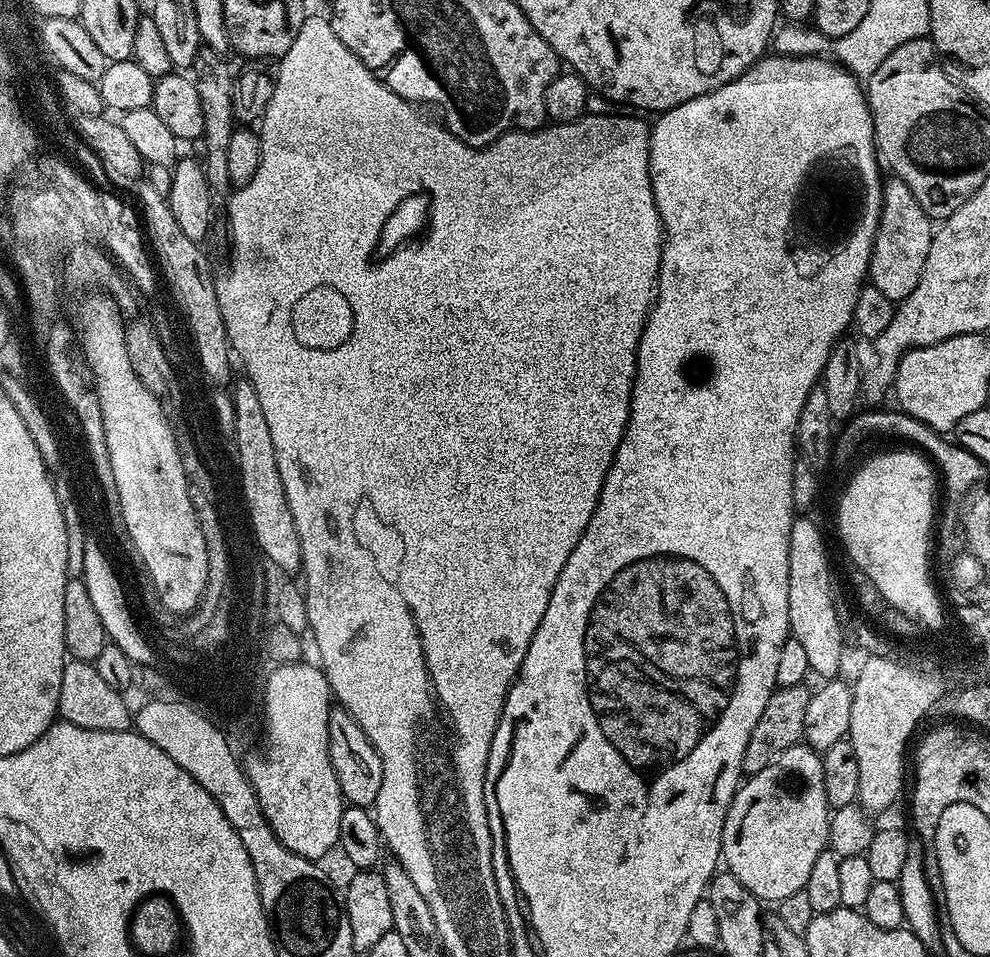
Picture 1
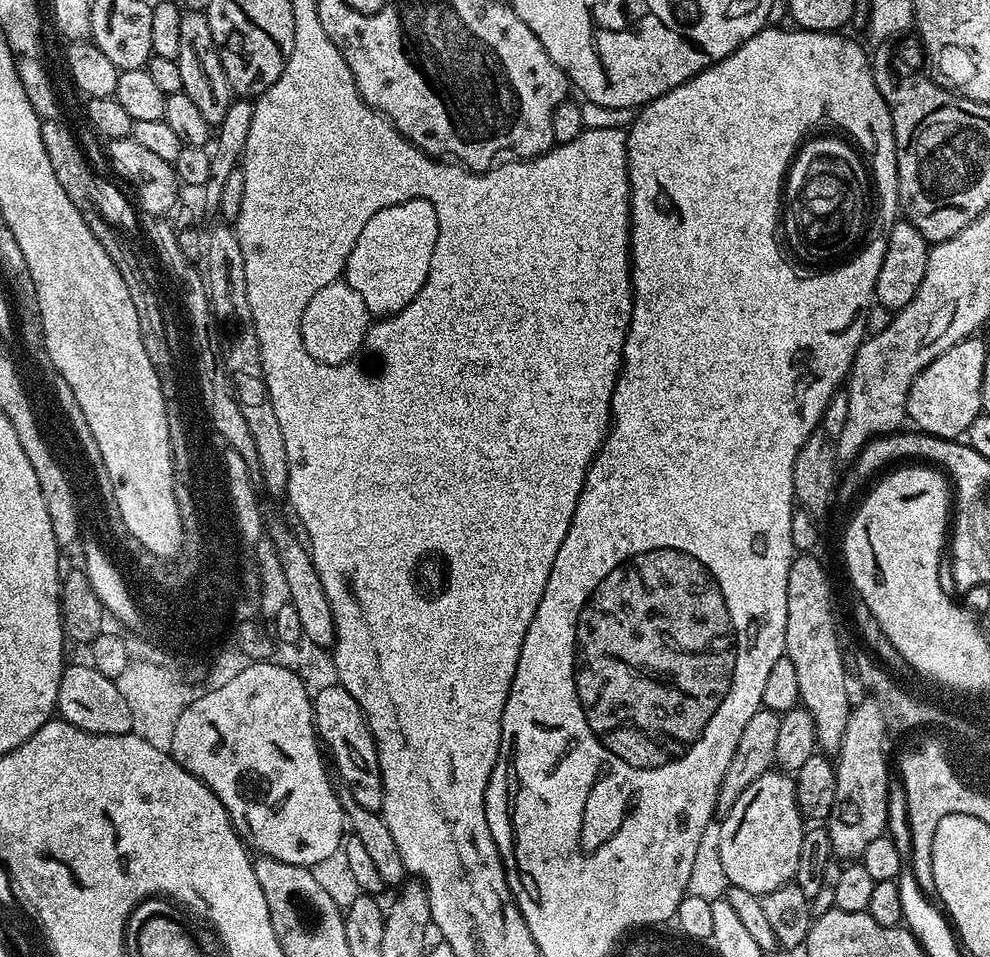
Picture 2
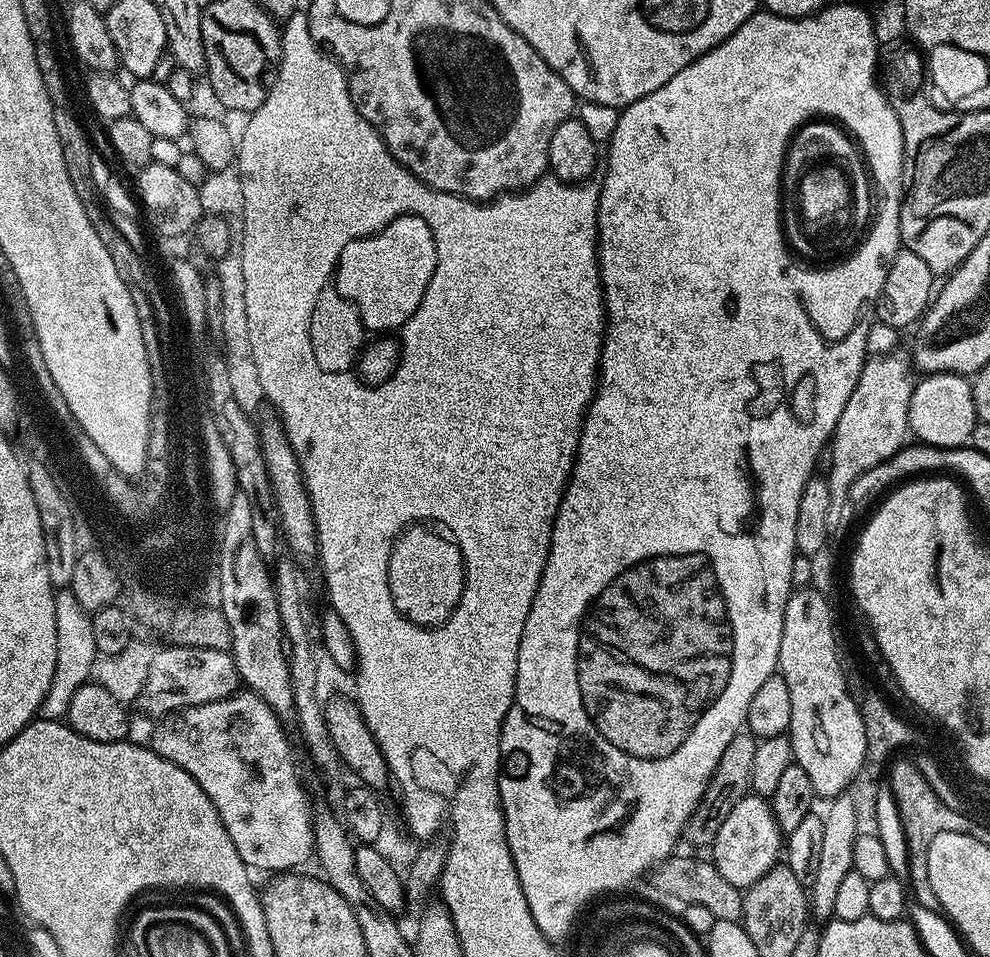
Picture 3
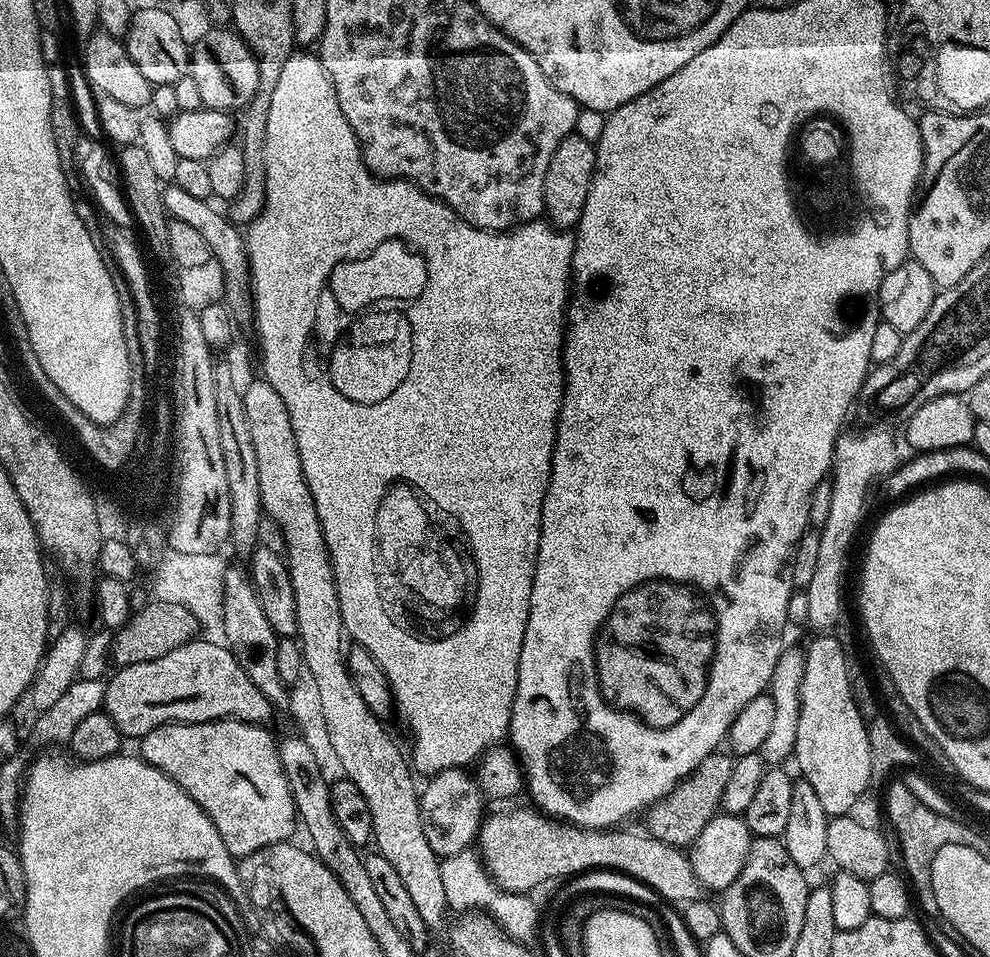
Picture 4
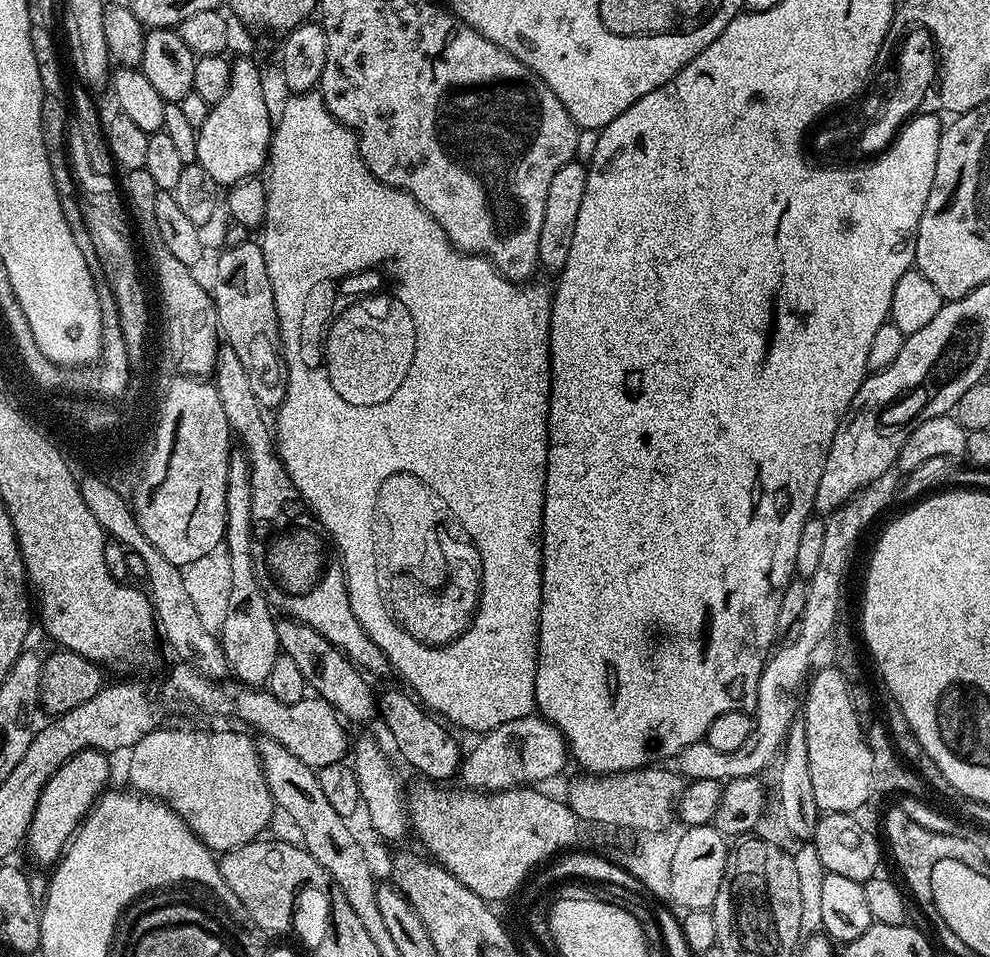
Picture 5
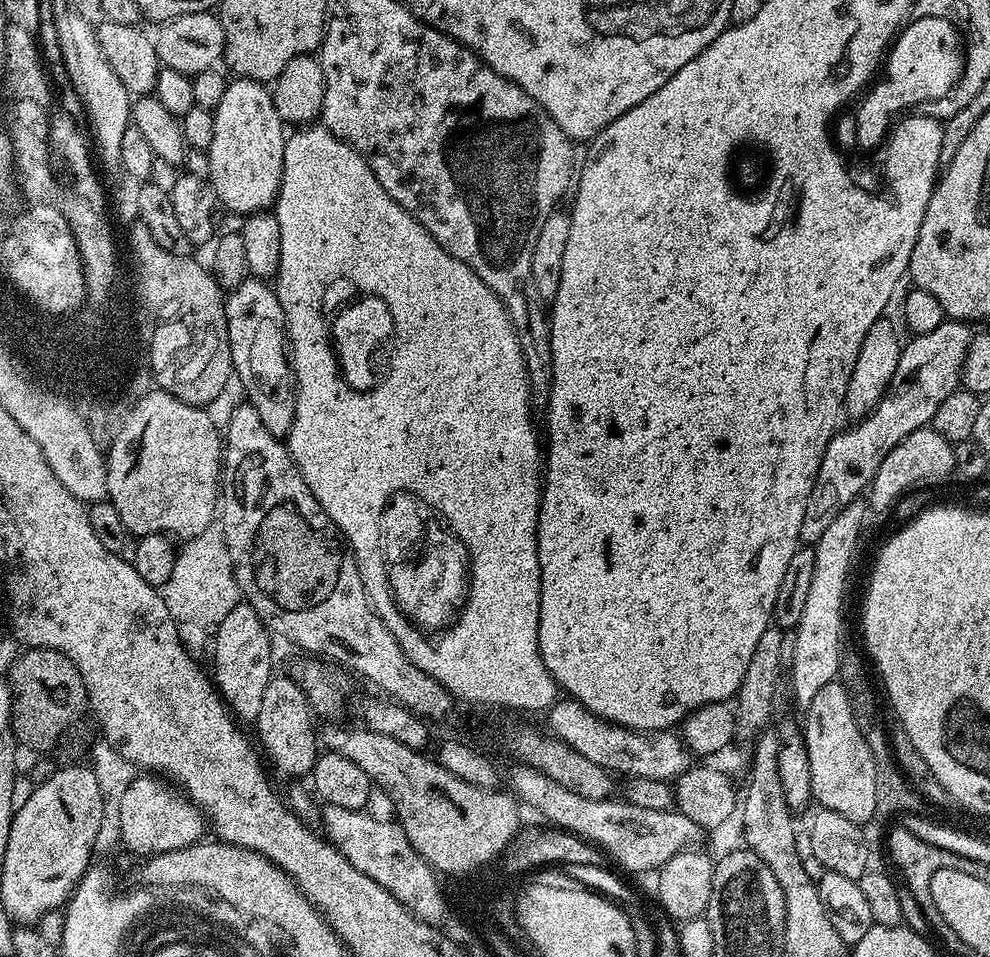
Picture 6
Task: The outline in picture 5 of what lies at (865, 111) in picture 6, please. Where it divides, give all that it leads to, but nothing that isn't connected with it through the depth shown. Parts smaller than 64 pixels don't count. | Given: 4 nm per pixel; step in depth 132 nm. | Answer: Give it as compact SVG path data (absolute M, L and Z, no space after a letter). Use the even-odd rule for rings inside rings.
M914 28L905 38L898 56L898 68L896 70L896 82L879 114L873 121L867 121L864 125L861 148L867 157L879 155L892 144L896 133L903 124L914 116L921 108L931 86L935 85L938 78L938 56L935 41L927 29Z

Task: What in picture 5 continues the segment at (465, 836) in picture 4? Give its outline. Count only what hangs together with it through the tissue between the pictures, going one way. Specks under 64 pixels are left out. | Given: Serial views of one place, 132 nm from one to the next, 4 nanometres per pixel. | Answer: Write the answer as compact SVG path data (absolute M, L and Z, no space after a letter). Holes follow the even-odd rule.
M539 714L506 722L483 733L472 749L467 749L458 771L458 780L468 790L504 792L507 788L536 786L552 776L552 760L566 756L564 736Z

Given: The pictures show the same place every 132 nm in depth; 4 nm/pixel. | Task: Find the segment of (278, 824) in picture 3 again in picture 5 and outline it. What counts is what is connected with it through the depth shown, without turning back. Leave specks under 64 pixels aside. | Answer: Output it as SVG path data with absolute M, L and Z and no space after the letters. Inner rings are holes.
M155 728L133 747L128 784L170 806L214 854L257 839L272 820L274 803L263 777L257 741L244 732Z

